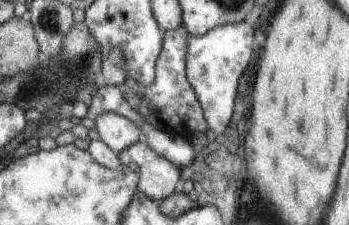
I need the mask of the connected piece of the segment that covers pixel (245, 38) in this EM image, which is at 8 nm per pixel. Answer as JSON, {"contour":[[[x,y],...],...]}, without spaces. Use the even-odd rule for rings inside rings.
{"contour":[[[247,21],[215,26],[201,36],[189,35],[188,80],[195,88],[197,99],[204,108],[208,129],[213,129],[217,135],[223,133],[231,121],[239,79],[253,57],[253,39],[255,29]]]}

